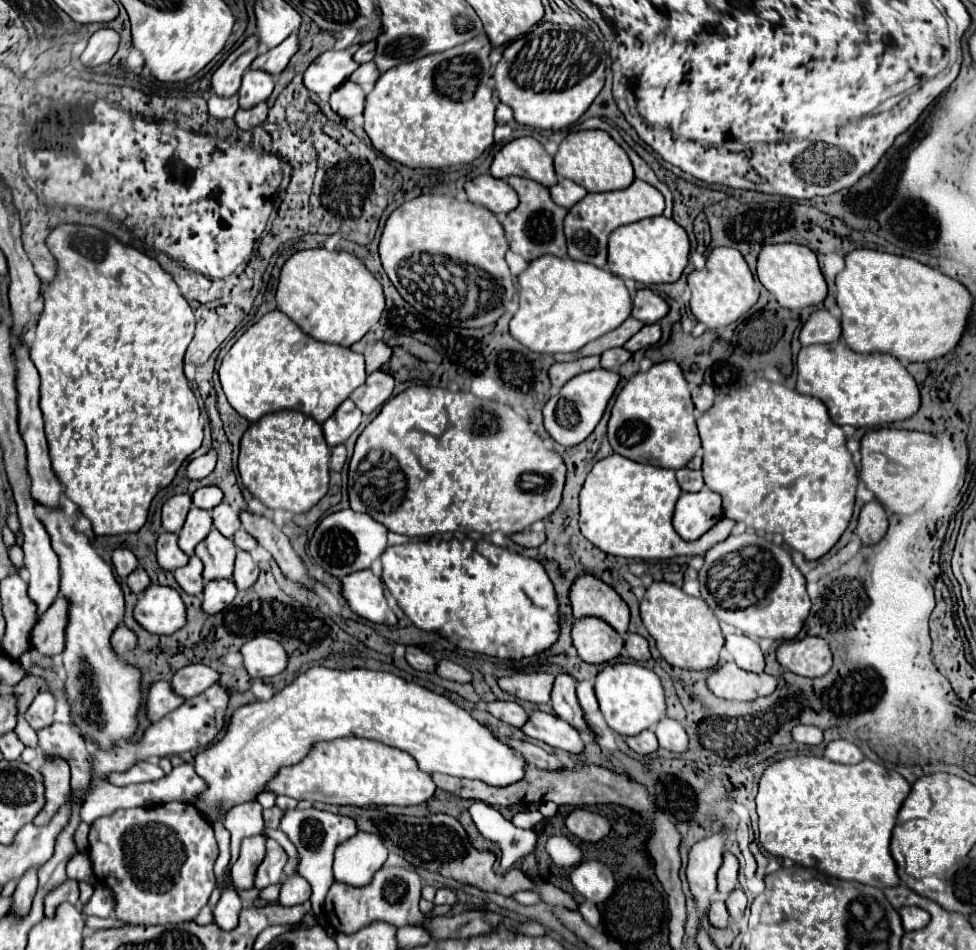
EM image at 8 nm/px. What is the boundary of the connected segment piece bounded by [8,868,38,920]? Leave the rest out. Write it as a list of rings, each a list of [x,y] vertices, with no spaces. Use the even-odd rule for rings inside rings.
[[[34,868],[32,872],[26,872],[20,878],[20,882],[18,882],[18,886],[16,886],[14,894],[12,894],[12,906],[10,906],[8,914],[12,912],[12,916],[16,916],[18,920],[28,916],[32,898],[36,894],[36,886],[38,886],[38,880],[36,880],[36,868]]]

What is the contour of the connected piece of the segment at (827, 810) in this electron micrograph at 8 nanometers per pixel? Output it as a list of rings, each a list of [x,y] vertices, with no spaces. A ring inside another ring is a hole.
[[[792,756],[770,764],[762,778],[756,796],[760,844],[778,858],[790,858],[800,866],[818,868],[828,876],[854,880],[868,886],[886,888],[898,884],[896,864],[890,856],[890,834],[902,800],[910,794],[910,784],[884,764],[864,758],[858,764],[838,764],[818,756]]]

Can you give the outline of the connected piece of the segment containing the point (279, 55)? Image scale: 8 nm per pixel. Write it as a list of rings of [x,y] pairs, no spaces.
[[[292,34],[288,36],[282,44],[278,44],[276,48],[270,48],[264,56],[258,56],[250,68],[254,70],[264,70],[268,74],[278,74],[284,70],[284,66],[288,64],[288,60],[296,54],[298,50],[298,36]]]

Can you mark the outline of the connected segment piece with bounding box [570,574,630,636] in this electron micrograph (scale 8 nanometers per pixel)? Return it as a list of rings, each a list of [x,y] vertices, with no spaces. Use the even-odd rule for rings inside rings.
[[[592,574],[576,576],[570,588],[570,604],[574,618],[604,618],[604,622],[608,622],[620,636],[628,630],[630,612],[626,602],[608,584]]]

